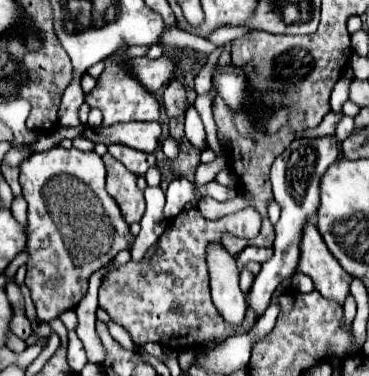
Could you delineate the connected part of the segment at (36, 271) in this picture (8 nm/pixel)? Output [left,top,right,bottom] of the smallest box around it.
[20,146,134,322]

